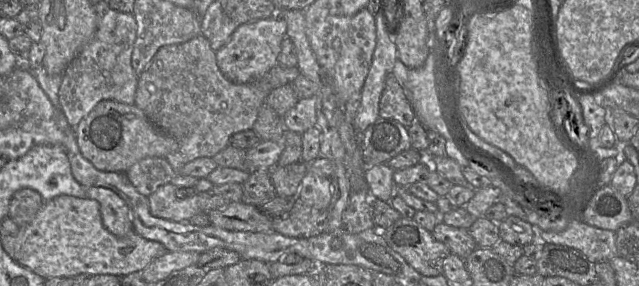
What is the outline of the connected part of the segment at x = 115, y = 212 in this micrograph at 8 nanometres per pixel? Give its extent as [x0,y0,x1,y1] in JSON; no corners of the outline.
[86,186,134,237]

